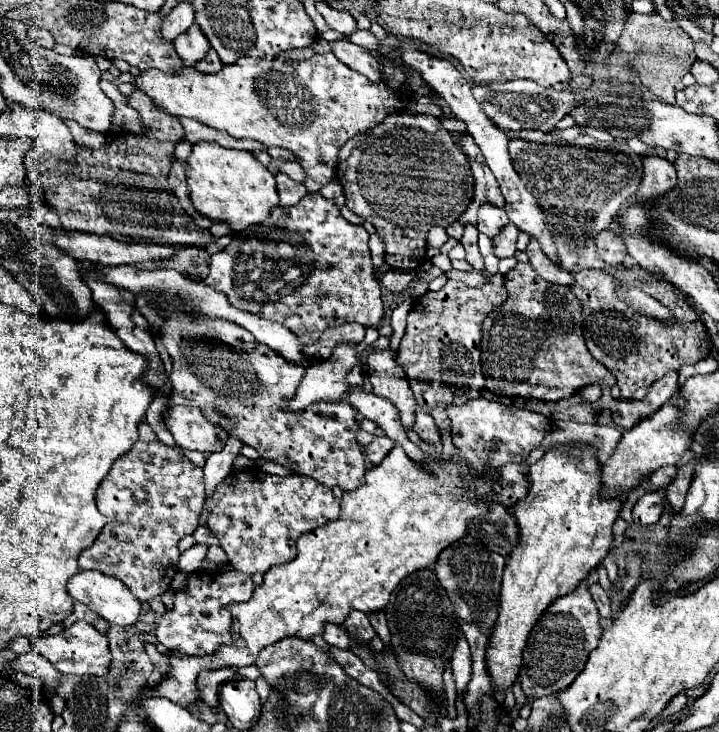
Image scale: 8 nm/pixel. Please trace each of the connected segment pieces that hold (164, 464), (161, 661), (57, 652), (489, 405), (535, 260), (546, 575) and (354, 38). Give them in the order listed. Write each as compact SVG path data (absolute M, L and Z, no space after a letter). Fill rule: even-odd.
M142 422L138 430L140 430L138 442L134 442L132 450L112 466L110 474L100 482L96 490L96 506L108 518L108 524L102 528L96 542L80 552L80 568L98 570L102 574L120 578L138 600L146 602L162 594L170 586L172 566L176 566L180 556L178 542L198 528L198 518L202 514L206 494L204 494L202 468L194 466L184 454L162 444L160 440L148 440L156 438L156 434L148 424Z
M146 644L144 650L146 650L146 654L150 656L152 664L156 666L156 676L158 676L158 680L160 680L160 678L166 678L166 676L170 674L170 662L168 662L168 658L166 658L164 654L160 654L154 644Z
M82 620L74 622L70 628L64 628L62 632L58 632L54 636L40 636L40 638L33 640L32 644L62 674L104 676L104 674L108 674L108 666L112 662L106 636L100 634L96 628L92 628L88 622L82 622Z
M482 396L464 404L450 404L448 416L452 422L452 440L460 454L470 462L476 472L484 472L488 464L500 470L508 462L522 462L534 448L540 446L544 434L552 428L550 418L538 412L518 410L498 400L486 400Z
M530 238L530 244L528 244L526 252L528 252L528 256L530 256L530 262L532 262L534 270L536 270L544 280L548 280L548 282L552 282L552 284L566 284L566 286L572 286L572 284L574 284L574 276L572 276L568 270L556 266L556 262L552 262L552 260L540 250L540 244L536 242L536 238Z
M550 448L536 464L530 466L528 474L530 490L524 500L518 500L512 506L512 516L520 526L520 542L506 560L498 622L486 648L486 666L490 670L496 690L508 690L514 684L522 666L522 650L526 646L528 632L532 630L540 614L548 608L548 604L554 602L558 596L570 594L588 576L588 572L604 560L614 540L612 526L620 516L624 504L620 498L602 496L602 464L592 448L584 448L578 454L570 454L570 450Z
M356 30L352 36L350 36L350 42L362 46L362 48L370 48L370 50L378 50L378 38L374 36L372 30Z

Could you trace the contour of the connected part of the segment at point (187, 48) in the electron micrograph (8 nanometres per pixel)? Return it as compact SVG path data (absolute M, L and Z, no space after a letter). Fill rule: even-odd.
M192 24L184 34L180 34L174 40L174 48L186 66L194 66L198 60L206 56L206 52L210 50L210 42L204 38L200 26Z

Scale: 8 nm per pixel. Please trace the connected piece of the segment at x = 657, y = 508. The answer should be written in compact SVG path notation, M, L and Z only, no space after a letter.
M646 492L644 496L638 498L634 510L632 510L632 520L634 524L654 524L664 512L664 500L658 492Z

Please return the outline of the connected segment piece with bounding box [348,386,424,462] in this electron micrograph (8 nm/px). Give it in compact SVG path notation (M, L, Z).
M352 386L348 390L348 396L350 396L348 402L358 412L362 412L364 418L368 418L368 420L376 422L380 428L384 428L386 436L392 438L394 442L398 442L412 460L424 462L422 450L408 440L406 430L404 430L404 426L400 422L400 414L398 414L396 406L392 406L392 402L388 402L388 398L380 398L378 394L370 394L360 386Z

